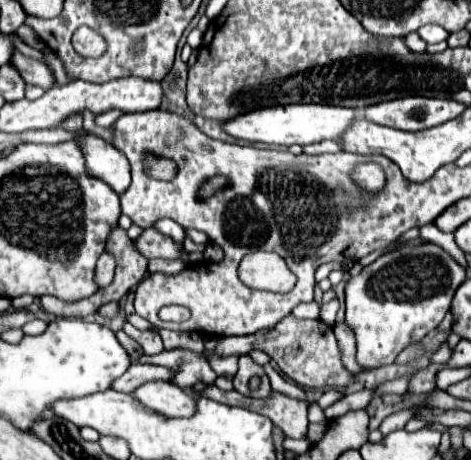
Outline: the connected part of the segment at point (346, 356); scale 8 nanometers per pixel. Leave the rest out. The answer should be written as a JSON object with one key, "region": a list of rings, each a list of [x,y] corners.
{"region":[[[335,323],[333,333],[335,333],[337,341],[339,341],[343,367],[347,367],[347,371],[351,371],[351,373],[359,373],[361,367],[355,361],[355,335],[353,335],[353,331],[345,323]]]}

